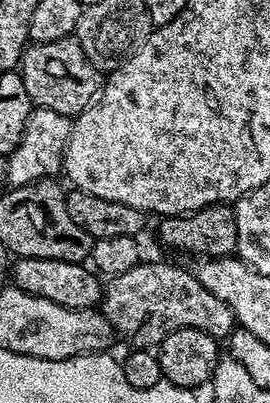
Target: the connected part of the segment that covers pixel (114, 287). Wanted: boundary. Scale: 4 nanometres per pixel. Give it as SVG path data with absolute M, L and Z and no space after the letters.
M140 263L125 275L110 278L105 289L106 316L112 330L132 337L139 347L155 347L178 329L200 329L216 339L227 339L236 328L237 320L230 304L204 287L194 273L186 273L175 265Z

